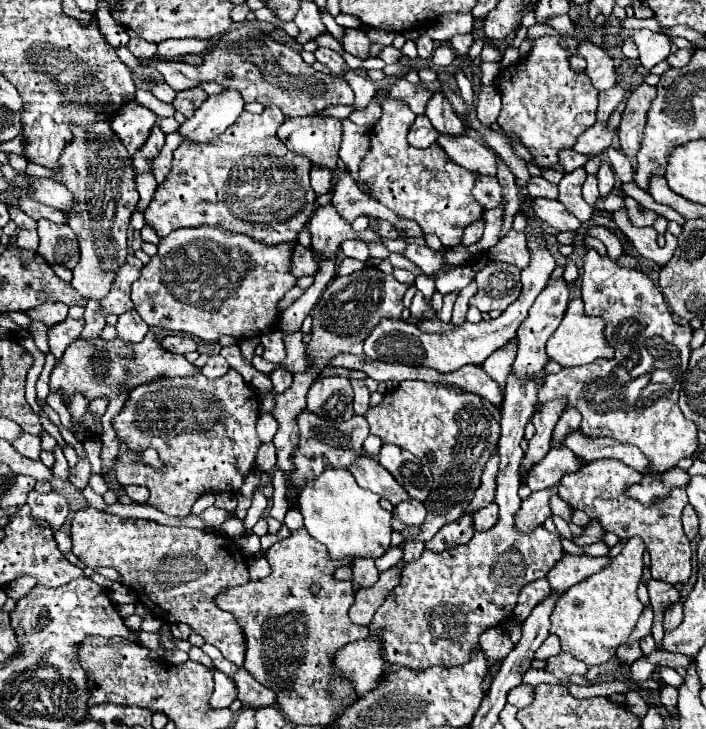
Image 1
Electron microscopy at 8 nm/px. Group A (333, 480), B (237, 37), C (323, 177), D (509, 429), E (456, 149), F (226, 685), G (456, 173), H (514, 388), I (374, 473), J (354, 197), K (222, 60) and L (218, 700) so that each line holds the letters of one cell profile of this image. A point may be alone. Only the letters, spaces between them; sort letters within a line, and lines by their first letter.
A
B K
C
D H
E
F L
G
I
J

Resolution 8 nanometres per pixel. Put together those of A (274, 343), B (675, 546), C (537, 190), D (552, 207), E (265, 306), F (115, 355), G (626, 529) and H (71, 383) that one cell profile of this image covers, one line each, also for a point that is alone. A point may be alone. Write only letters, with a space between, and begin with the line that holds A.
A
B G
C
D
E
F H

